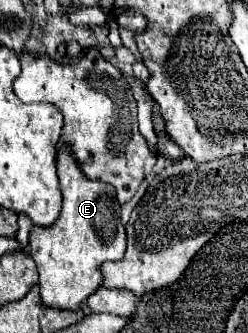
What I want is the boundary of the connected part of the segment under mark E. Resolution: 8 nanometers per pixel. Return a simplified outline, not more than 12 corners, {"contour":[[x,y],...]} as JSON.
{"contour":[[58,141],[62,211],[32,227],[42,301],[78,309],[124,255],[114,187]]}

